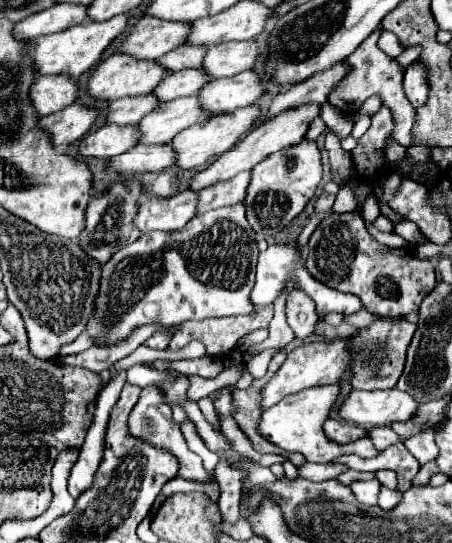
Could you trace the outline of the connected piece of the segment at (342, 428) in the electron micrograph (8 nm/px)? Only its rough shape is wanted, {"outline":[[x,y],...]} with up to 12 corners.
{"outline":[[328,419],[324,433],[336,443],[362,439],[366,429]]}

